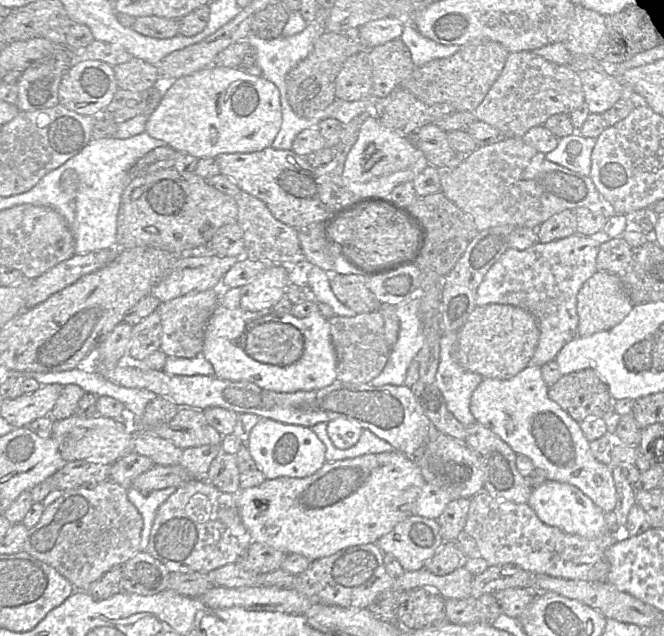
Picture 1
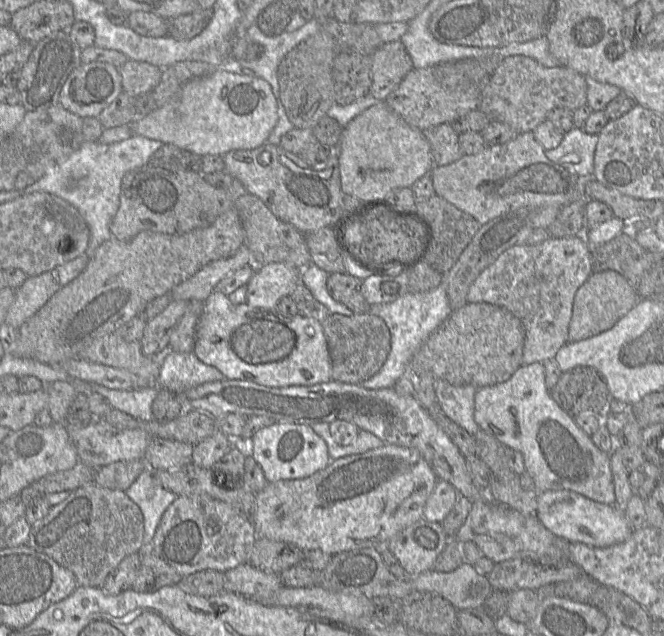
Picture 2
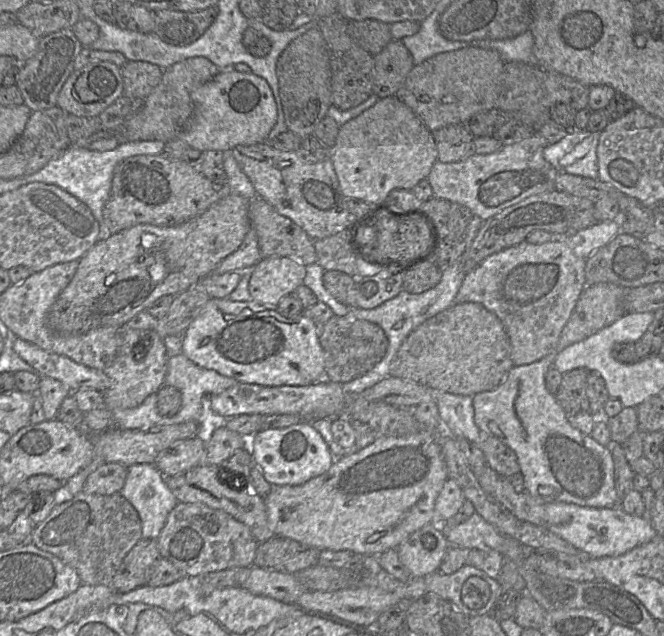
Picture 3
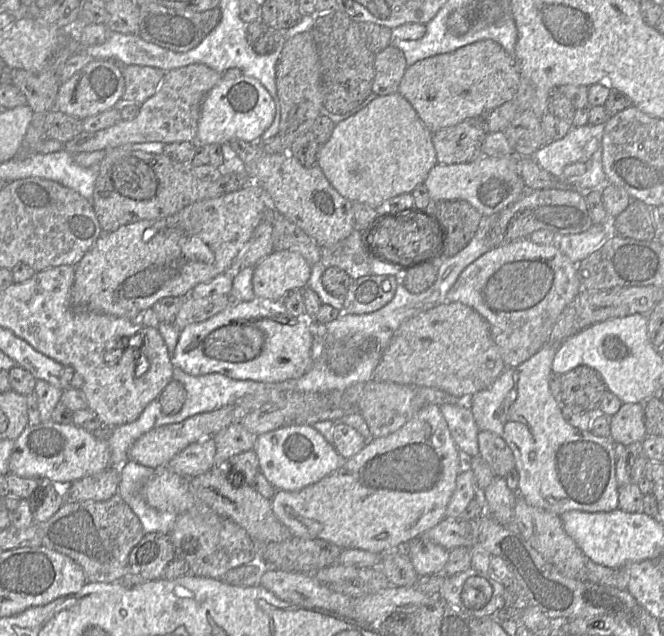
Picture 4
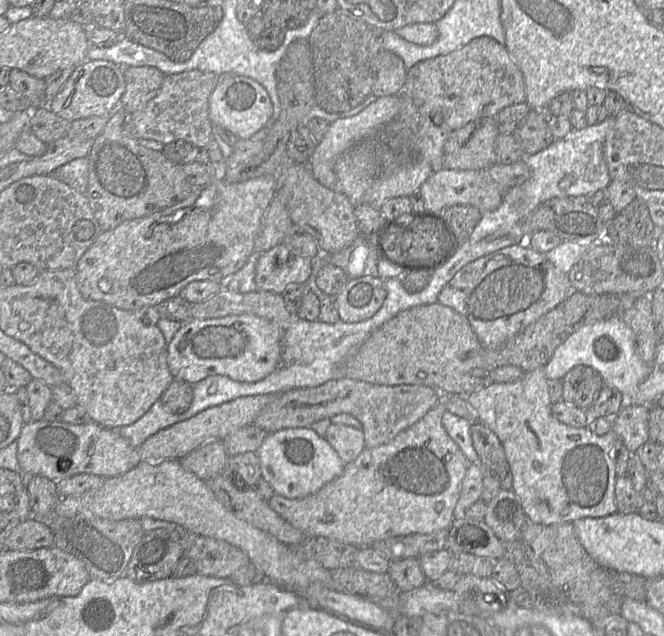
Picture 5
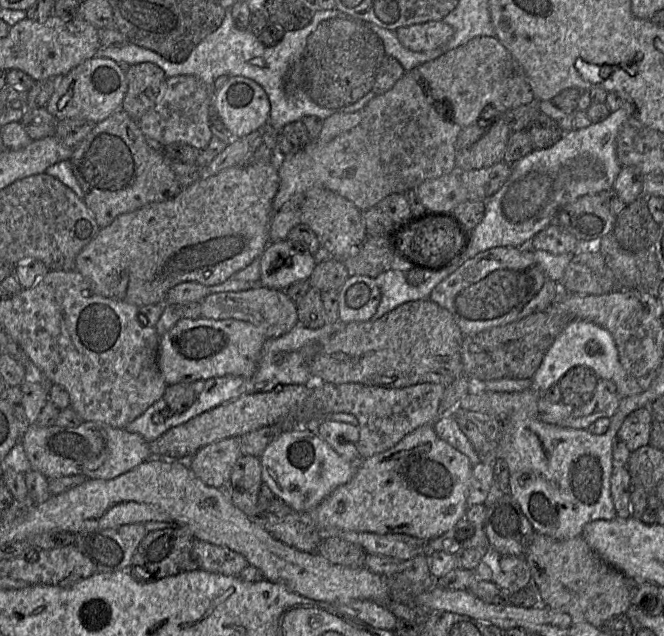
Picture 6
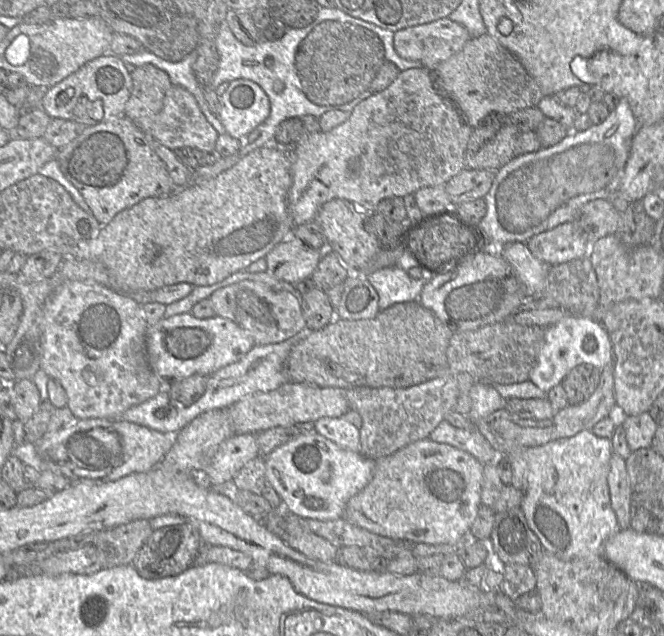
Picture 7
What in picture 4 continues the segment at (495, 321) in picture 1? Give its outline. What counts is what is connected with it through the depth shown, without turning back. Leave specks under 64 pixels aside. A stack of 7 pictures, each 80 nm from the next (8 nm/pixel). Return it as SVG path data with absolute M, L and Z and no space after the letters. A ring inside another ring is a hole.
M446 302L405 320L399 326L375 368L371 381L434 388L459 399L469 399L490 387L505 369L506 365L492 338L489 323L469 306Z

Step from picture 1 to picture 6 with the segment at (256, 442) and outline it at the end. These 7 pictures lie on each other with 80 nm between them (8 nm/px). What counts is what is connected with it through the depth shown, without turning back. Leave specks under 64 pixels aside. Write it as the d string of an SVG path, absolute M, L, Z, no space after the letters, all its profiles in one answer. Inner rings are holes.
M305 428L285 430L266 447L260 462L262 481L297 514L311 511L337 487L347 483L357 465L344 460L318 434Z

